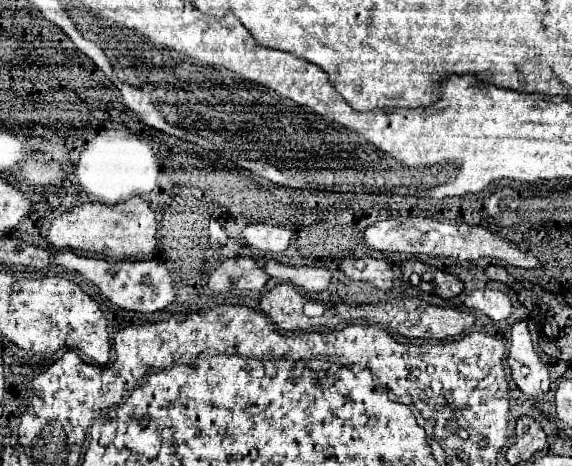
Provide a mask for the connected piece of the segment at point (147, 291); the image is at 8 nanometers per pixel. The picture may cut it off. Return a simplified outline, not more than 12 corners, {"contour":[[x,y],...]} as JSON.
{"contour":[[57,252],[123,310],[151,314],[175,300],[157,260],[107,262]]}

